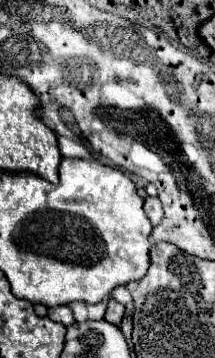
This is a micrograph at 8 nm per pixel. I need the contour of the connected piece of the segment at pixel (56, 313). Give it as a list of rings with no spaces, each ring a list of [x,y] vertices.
[[[56,306],[56,308],[48,308],[48,318],[54,322],[60,322],[64,326],[74,324],[74,316],[72,310],[68,306]]]

